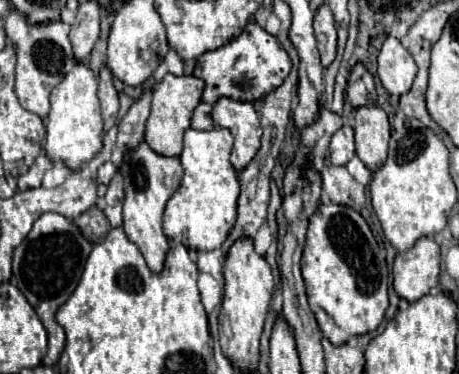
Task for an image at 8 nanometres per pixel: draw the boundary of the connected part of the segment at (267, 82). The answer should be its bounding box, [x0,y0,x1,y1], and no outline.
[193,20,291,104]

